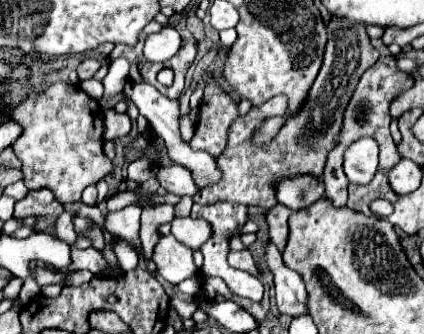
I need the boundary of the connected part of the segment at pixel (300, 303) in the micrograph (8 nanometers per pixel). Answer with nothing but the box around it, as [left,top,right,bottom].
[267,244,307,316]

